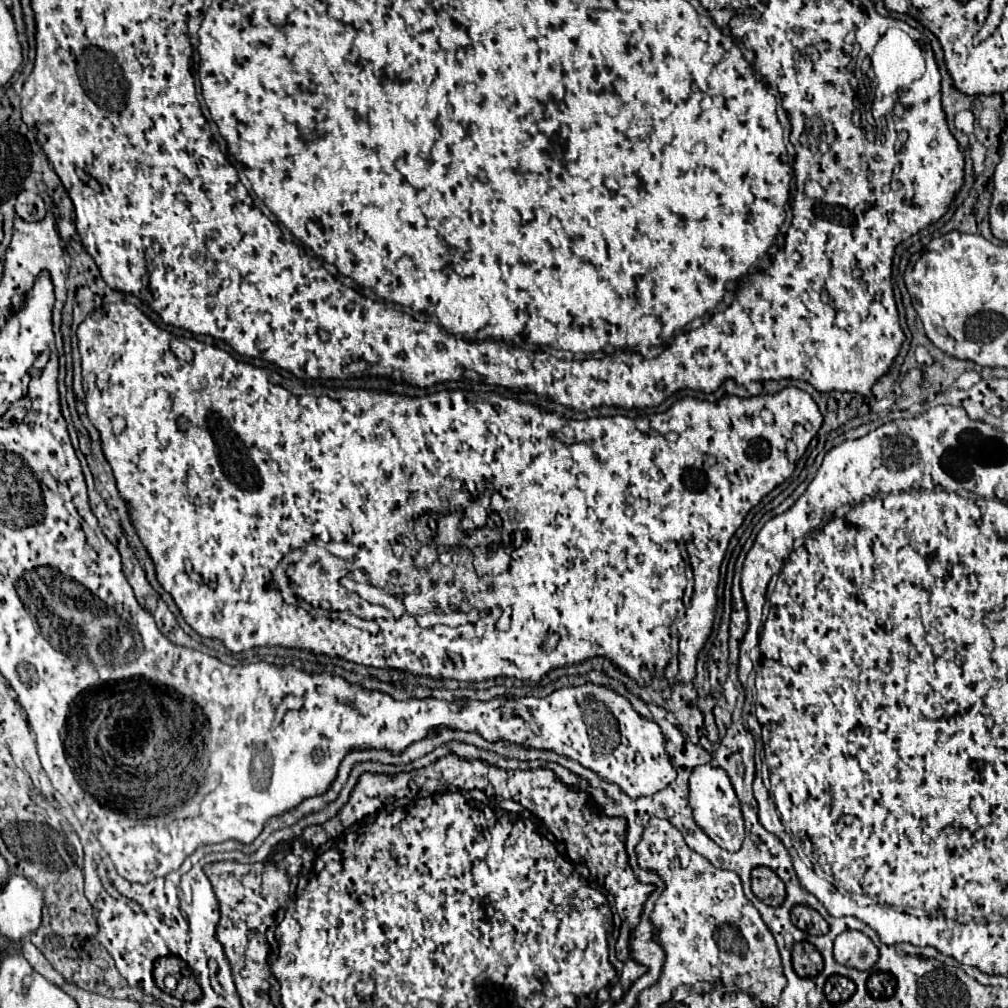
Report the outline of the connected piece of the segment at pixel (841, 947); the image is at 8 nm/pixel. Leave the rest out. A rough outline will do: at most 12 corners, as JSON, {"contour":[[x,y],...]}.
{"contour":[[861,931],[835,937],[835,961],[867,971],[879,959]]}

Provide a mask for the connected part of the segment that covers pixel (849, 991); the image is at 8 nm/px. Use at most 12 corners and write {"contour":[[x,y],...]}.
{"contour":[[831,975],[825,983],[827,999],[849,999],[855,983],[841,975]]}

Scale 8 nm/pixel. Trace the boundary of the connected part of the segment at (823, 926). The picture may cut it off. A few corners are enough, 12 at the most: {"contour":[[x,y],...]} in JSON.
{"contour":[[807,905],[791,909],[791,919],[809,935],[829,931],[815,909]]}

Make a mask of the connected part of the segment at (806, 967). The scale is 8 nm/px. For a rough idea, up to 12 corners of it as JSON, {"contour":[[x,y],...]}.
{"contour":[[809,941],[793,945],[791,963],[799,977],[815,977],[823,957]]}

